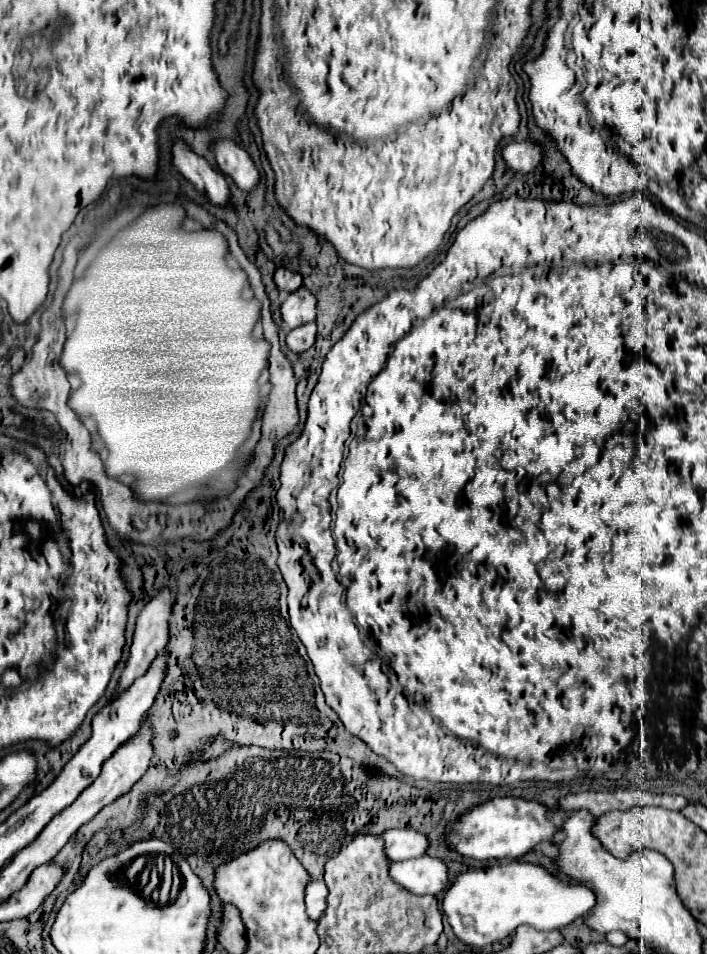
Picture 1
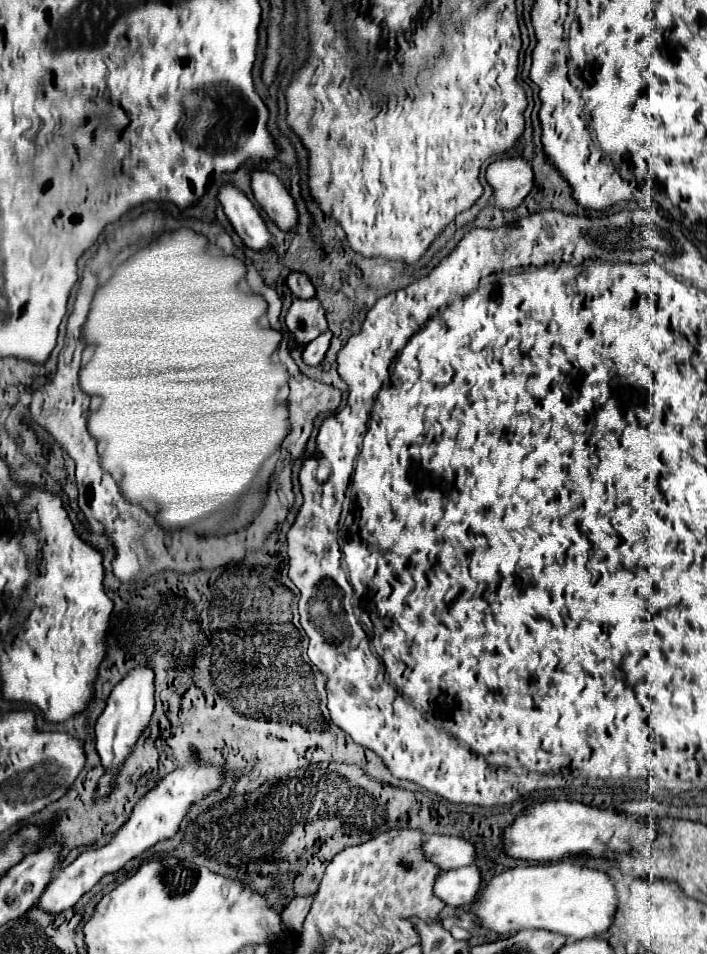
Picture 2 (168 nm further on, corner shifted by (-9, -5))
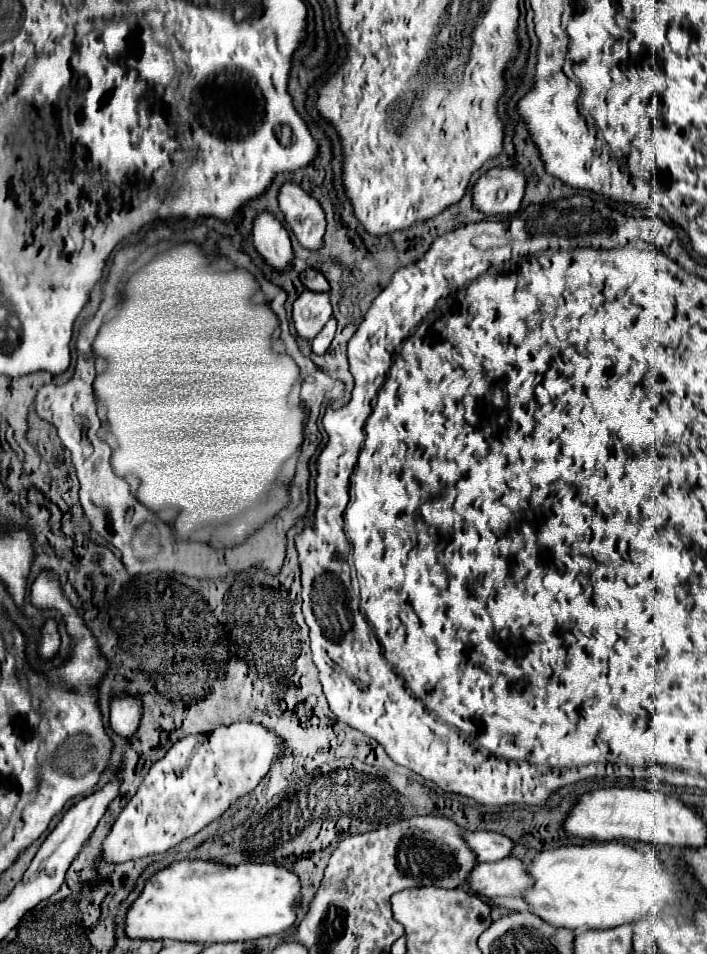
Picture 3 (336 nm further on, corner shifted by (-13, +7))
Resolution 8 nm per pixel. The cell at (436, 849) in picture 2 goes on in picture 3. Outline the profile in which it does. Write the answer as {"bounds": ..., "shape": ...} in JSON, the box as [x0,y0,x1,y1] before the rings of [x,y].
{"bounds":[461,831,513,861],"shape":[[[477,831],[477,833],[461,833],[463,841],[467,847],[475,853],[477,861],[497,861],[509,855],[513,843],[509,837],[501,833],[487,833],[487,831]]]}

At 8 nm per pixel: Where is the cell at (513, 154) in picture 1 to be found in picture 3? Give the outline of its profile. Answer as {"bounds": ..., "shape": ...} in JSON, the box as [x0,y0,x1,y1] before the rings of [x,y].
{"bounds":[473,165,527,215],"shape":[[[517,165],[491,167],[473,187],[473,205],[485,215],[513,215],[521,207],[527,177]]]}

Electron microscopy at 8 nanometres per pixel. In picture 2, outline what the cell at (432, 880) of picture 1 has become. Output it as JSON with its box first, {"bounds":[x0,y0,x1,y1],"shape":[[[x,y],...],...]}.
{"bounds":[435,865,483,907],"shape":[[[475,865],[443,871],[435,881],[437,897],[445,899],[449,907],[473,905],[473,901],[479,899],[481,889],[483,889],[483,877],[481,877],[481,869]]]}

